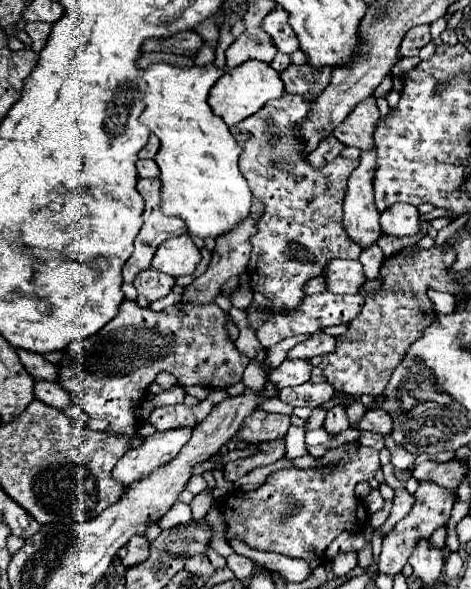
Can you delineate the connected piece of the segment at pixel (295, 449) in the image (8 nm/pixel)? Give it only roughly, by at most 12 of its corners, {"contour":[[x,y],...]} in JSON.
{"contour":[[291,425],[285,435],[285,459],[309,455],[305,431]]}

